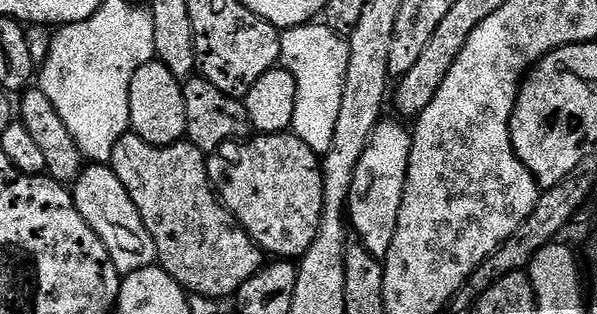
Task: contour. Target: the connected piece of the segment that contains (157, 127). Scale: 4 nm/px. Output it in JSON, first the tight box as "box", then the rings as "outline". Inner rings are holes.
{"box":[130,60,187,148],"outline":[[[161,60],[146,62],[130,78],[130,128],[138,138],[159,148],[181,143],[187,137],[184,85]]]}

